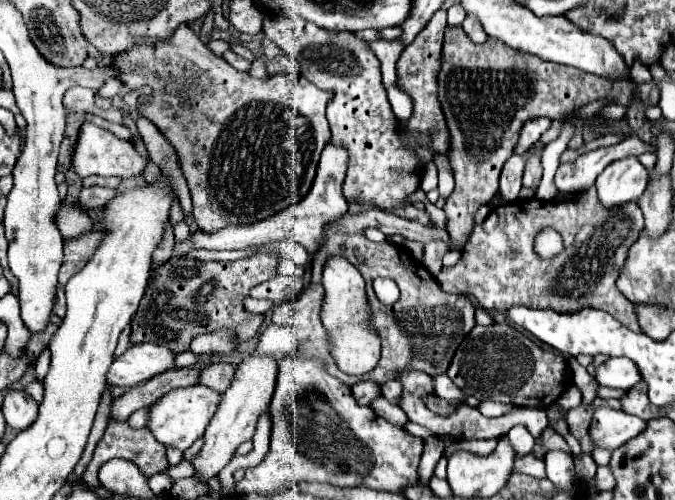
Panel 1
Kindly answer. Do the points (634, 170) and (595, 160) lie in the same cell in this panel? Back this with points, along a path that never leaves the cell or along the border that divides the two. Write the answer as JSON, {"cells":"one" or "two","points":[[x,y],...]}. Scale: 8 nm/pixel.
{"cells":"two","points":[[595,184],[598,175],[612,161],[637,156]]}

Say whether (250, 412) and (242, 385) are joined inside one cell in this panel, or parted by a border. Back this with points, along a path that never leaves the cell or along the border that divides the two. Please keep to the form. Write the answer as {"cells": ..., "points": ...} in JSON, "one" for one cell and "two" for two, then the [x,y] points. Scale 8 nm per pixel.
{"cells":"one","points":[[253,395]]}

